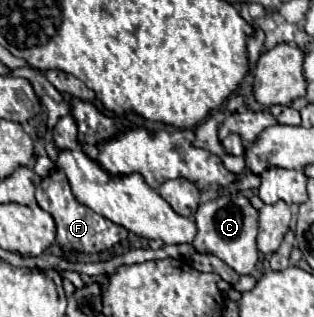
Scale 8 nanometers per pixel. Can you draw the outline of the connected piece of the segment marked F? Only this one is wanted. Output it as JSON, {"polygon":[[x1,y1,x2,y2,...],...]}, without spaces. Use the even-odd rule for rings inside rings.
{"polygon":[[60,168,52,170,40,182,40,186,36,190,36,200,38,200,38,206,54,218,56,228,58,228,58,238,56,240,58,240,60,248,66,250,66,252,76,250,76,252,84,252,84,254,96,254,96,252,102,252,106,248,112,248,114,244,118,244,128,234,122,226,106,220,104,216,92,212,88,206,76,202,76,198,70,192,68,180,66,180,66,176]]}

